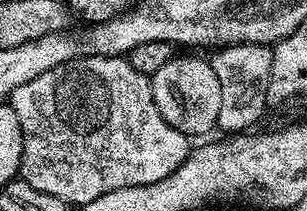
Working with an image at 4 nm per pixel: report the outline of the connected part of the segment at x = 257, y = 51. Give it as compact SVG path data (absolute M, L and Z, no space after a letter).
M262 44L229 45L219 48L210 62L216 73L240 73L240 83L234 77L234 83L224 81L221 92L220 113L217 116L216 127L225 134L236 135L245 132L262 115L267 108L267 81L271 73L271 61L274 58L273 48Z

